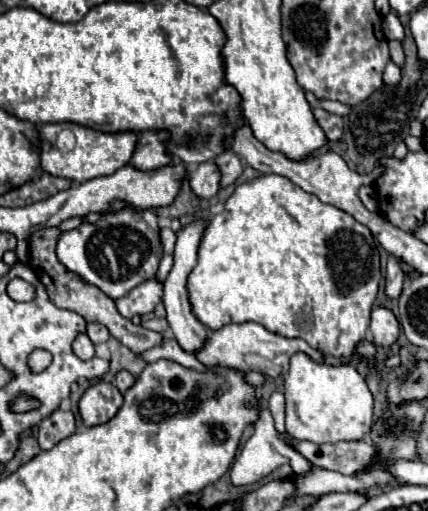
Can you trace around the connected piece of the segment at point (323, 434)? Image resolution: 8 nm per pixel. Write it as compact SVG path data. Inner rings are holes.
M296 353L290 359L290 371L284 383L286 395L286 431L298 441L338 443L360 441L372 425L372 393L366 379L354 365L320 365L308 355Z

